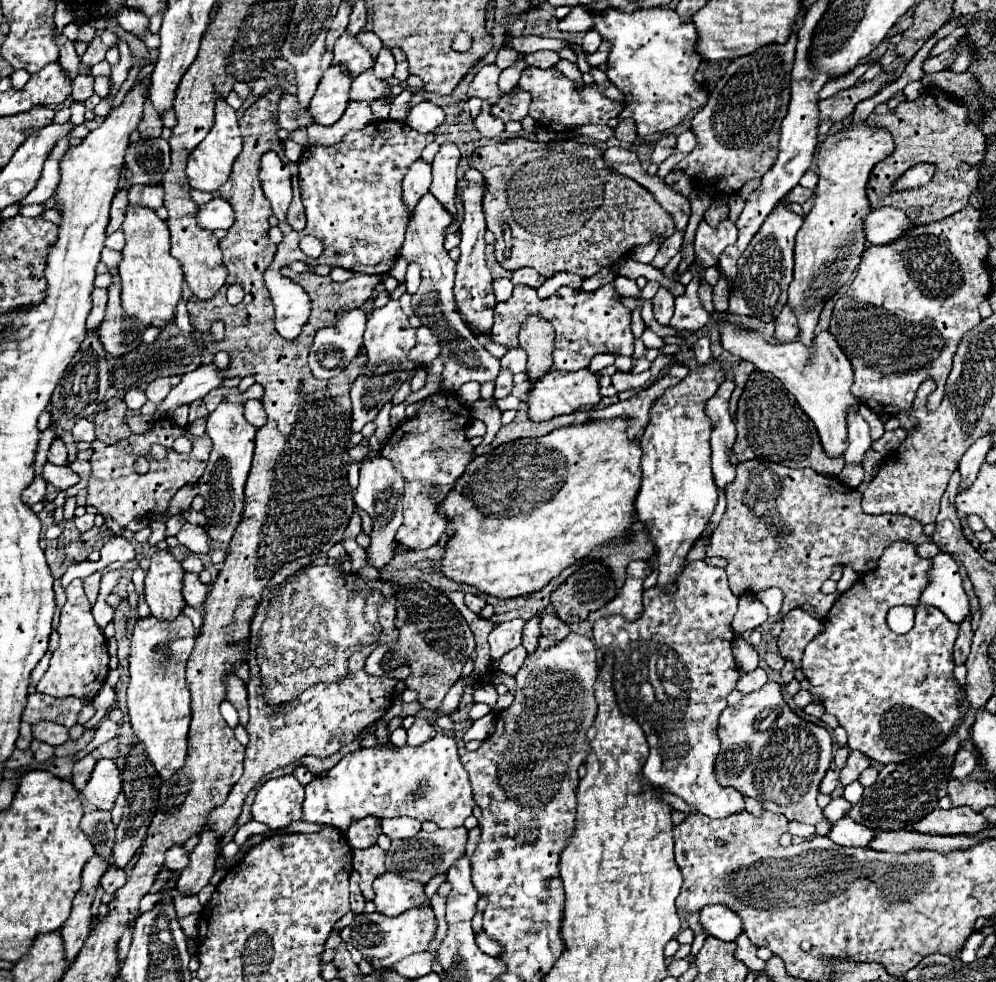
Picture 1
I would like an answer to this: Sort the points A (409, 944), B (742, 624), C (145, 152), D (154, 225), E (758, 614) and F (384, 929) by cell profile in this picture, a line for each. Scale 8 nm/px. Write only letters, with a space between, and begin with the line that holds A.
A F
B E
C
D

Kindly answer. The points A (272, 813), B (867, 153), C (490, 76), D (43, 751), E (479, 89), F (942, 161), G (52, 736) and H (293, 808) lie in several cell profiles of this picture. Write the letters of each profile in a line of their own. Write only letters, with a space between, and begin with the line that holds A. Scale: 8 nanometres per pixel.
A H
B
C E
D
F
G

